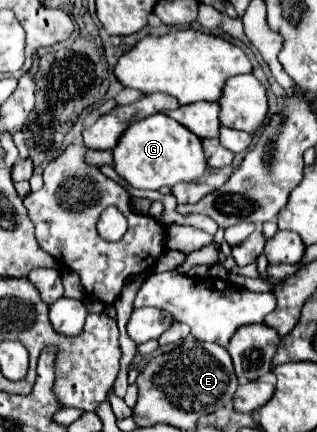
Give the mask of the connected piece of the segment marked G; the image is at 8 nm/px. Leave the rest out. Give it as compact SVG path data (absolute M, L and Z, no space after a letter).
M152 114L132 122L120 136L112 154L118 176L140 190L160 190L162 186L172 188L178 182L194 182L206 170L200 138L164 114Z

